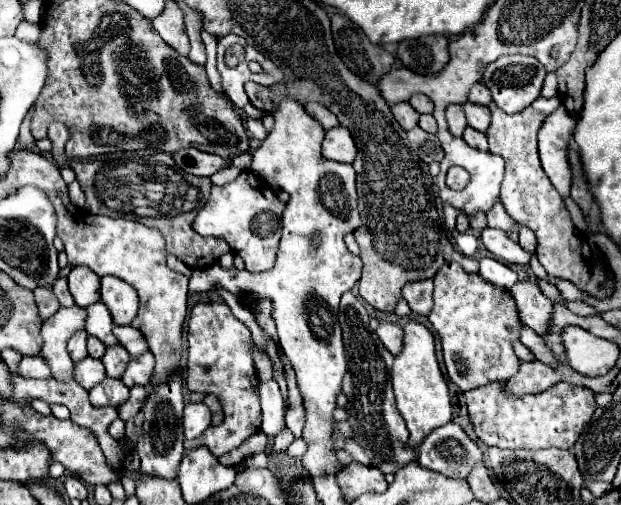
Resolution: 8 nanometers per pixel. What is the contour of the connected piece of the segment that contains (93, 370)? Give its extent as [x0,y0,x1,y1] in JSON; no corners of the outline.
[74,356,106,390]

